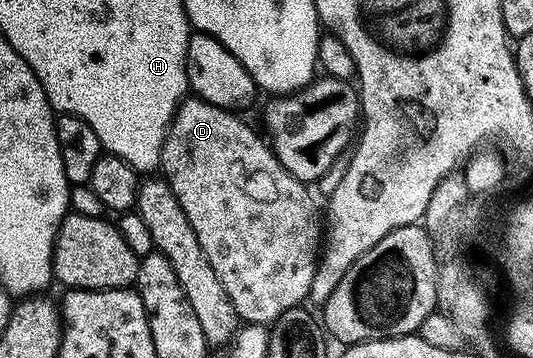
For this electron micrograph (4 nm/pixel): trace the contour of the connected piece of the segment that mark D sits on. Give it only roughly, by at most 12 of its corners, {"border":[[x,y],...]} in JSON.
{"border":[[185,97],[159,169],[237,316],[271,324],[322,257],[311,189]]}

